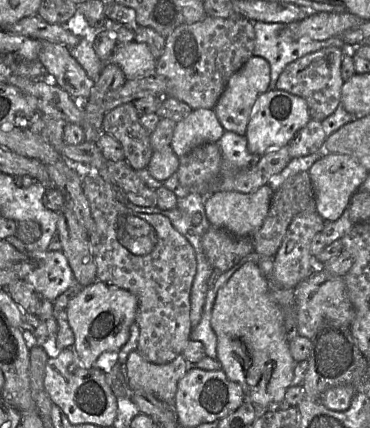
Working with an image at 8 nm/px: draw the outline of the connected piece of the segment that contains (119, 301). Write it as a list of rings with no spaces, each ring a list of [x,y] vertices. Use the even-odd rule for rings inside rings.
[[[101,281],[83,287],[70,300],[66,320],[74,333],[73,349],[84,368],[93,368],[100,355],[117,352],[127,343],[130,327],[136,322],[138,300],[131,292]]]

